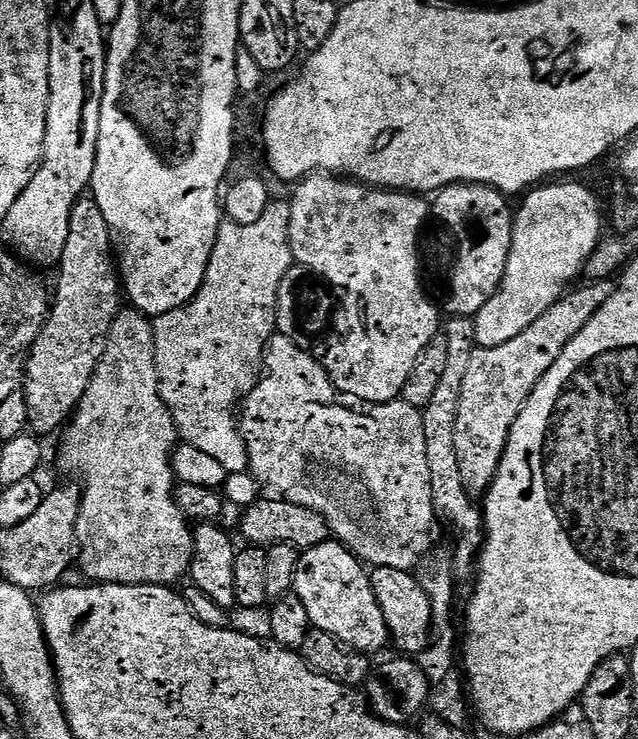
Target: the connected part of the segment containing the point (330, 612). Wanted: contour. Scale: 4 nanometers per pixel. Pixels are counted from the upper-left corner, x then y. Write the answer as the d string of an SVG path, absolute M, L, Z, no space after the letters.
M329 542L301 551L294 594L305 603L313 628L334 634L334 638L357 652L373 654L379 648L389 647L386 618L372 589L372 577L362 561L343 544Z

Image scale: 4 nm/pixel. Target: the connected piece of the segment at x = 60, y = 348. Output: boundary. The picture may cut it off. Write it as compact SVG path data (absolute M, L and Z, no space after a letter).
M91 198L80 199L70 214L70 238L66 238L66 250L62 250L59 272L56 292L54 288L54 295L50 300L48 318L44 321L34 346L28 352L28 364L24 368L22 381L28 426L41 438L47 438L51 432L59 433L71 421L77 406L82 402L82 394L86 394L86 386L90 386L94 370L106 350L110 326L122 310L122 281L118 275L117 261L114 259L114 237L106 218L102 218L102 210L98 210L96 201Z

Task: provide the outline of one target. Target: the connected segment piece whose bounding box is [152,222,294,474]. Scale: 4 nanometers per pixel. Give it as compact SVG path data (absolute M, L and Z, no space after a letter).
M221 223L210 254L210 266L206 266L206 278L196 297L184 308L170 310L170 314L162 314L152 320L154 358L162 402L166 402L172 412L179 439L190 446L198 446L198 450L205 454L211 454L222 466L226 466L230 474L249 471L248 451L244 433L240 431L237 409L244 397L252 393L265 371L268 342L276 332L278 286L294 263L287 227L264 227Z

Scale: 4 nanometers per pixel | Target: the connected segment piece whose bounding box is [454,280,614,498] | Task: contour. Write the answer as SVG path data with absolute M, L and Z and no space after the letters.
M597 280L595 282L584 282L581 288L573 287L571 291L563 295L560 300L552 306L536 322L510 342L504 342L493 348L477 347L475 354L470 358L470 366L466 370L466 378L462 381L462 398L458 406L458 426L454 426L454 450L458 450L458 470L462 473L462 486L466 486L468 495L480 498L487 493L489 486L494 482L498 474L498 466L502 462L502 454L506 450L508 435L512 424L518 418L518 414L526 406L528 395L538 386L540 379L558 362L562 350L594 318L594 314L610 298L614 291L612 280Z

